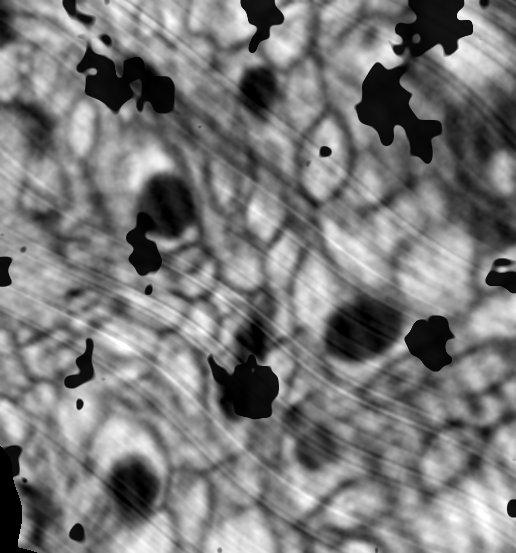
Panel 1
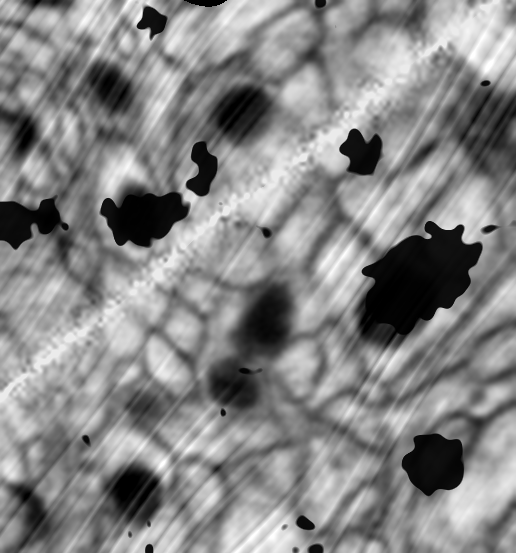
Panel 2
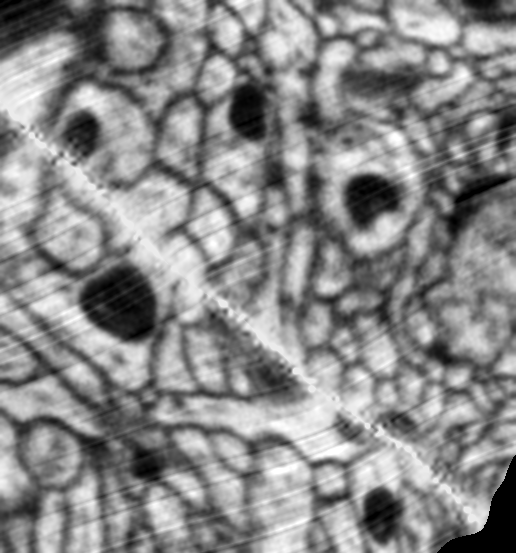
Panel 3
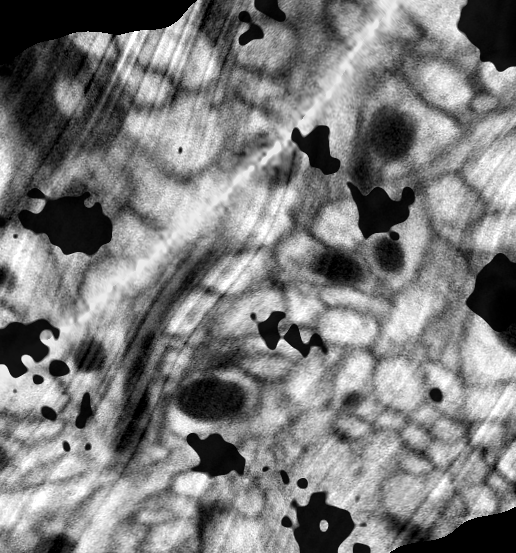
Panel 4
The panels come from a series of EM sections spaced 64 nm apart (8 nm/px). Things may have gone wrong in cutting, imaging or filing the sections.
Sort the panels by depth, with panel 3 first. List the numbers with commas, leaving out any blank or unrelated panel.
3, 2, 1, 4

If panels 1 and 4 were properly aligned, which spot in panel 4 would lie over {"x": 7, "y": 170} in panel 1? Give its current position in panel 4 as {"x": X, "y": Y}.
{"x": 241, "y": 538}

